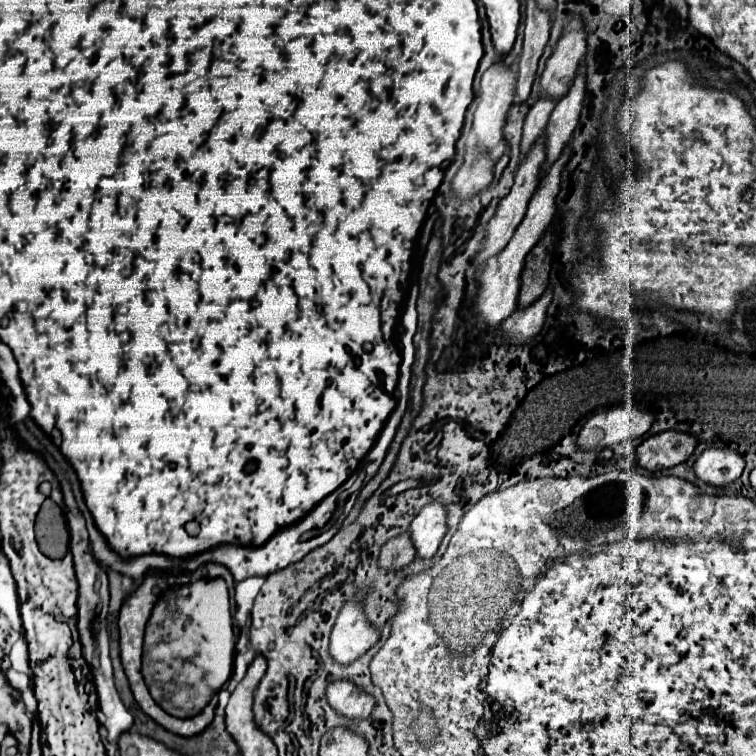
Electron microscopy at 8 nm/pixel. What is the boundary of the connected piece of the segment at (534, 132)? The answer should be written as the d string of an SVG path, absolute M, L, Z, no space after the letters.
M540 96L538 102L530 108L526 122L524 122L524 134L522 134L522 154L528 152L528 148L532 148L534 140L544 132L548 118L552 114L556 106L556 100L552 100L550 96Z

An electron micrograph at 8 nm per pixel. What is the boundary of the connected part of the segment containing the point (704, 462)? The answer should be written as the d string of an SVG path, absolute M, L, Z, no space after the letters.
M710 448L704 450L694 464L694 472L704 482L722 488L740 478L744 472L744 458L732 448Z

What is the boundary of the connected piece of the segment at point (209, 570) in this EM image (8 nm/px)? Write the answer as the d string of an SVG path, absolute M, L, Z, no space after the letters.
M206 564L206 566L204 566L204 570L206 570L206 574L208 574L210 578L222 578L222 580L228 584L230 598L234 600L234 580L232 580L232 576L230 576L228 568L224 568L224 566L220 566L220 564Z

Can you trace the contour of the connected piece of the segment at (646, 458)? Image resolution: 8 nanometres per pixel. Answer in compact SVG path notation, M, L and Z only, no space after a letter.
M666 430L644 440L638 446L634 458L642 468L658 472L658 470L668 470L680 462L686 462L696 446L698 440L692 434Z

